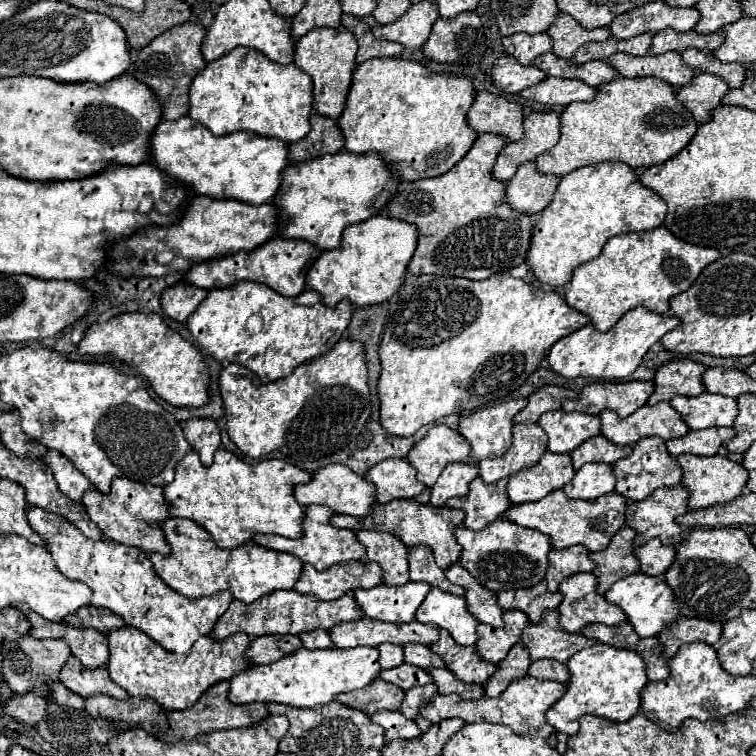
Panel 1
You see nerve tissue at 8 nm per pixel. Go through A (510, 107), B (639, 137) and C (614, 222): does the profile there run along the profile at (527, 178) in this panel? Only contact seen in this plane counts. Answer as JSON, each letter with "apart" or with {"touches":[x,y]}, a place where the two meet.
{"A":"apart","B":{"touches":[544,173]},"C":{"touches":[551,200]}}

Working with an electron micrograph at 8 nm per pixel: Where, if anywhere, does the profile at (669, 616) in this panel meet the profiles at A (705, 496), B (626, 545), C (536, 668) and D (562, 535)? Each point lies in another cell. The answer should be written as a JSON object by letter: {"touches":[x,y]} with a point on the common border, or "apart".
{"A":"apart","B":{"touches":[619,579]},"C":"apart","D":"apart"}

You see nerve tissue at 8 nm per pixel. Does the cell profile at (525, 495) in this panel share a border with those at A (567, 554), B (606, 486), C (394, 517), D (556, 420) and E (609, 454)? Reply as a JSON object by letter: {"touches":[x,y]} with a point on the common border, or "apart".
{"A":"apart","B":{"touches":[571,479]},"C":"apart","D":{"touches":[557,452]},"E":{"touches":[571,462]}}

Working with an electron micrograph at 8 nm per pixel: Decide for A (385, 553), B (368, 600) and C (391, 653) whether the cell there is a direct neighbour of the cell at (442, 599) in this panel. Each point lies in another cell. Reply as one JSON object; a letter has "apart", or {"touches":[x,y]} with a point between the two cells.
{"A":"apart","B":{"touches":[421,602]},"C":"apart"}

